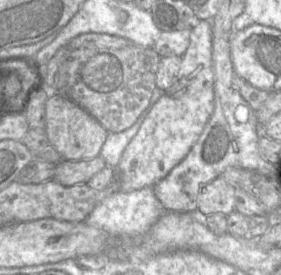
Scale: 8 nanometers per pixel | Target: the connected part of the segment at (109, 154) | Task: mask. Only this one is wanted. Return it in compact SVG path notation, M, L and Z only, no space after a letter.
M156 88L151 96L149 105L140 114L136 122L128 129L119 133L109 133L101 148L99 156L105 161L106 167L117 168L122 153L138 132L144 119L151 111L157 100L164 94L164 90Z

